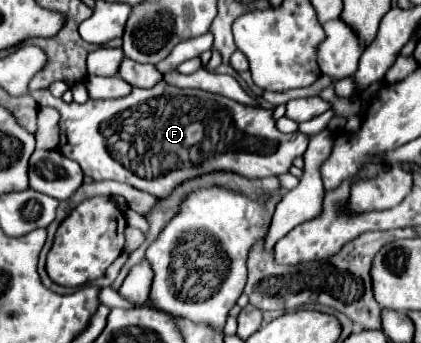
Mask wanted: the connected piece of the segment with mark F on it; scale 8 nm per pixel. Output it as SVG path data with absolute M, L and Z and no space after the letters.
M160 81L156 83L154 87L150 89L134 89L130 95L126 97L120 97L120 99L108 99L108 101L86 101L86 103L64 103L62 99L56 99L52 97L52 93L48 89L40 89L40 91L32 91L30 93L38 105L48 105L48 107L54 107L60 111L60 145L58 149L68 157L68 159L74 159L80 167L82 167L82 173L92 177L94 181L102 181L102 179L112 179L112 181L120 181L120 183L128 183L140 191L146 191L158 199L166 197L172 193L172 189L182 183L184 179L190 179L190 177L196 177L200 173L206 173L206 171L214 171L214 169L228 169L228 171L236 171L244 177L270 177L270 175L282 175L282 173L288 173L292 161L300 155L304 155L306 147L308 147L308 141L310 137L304 135L302 131L296 131L296 133L282 133L276 129L276 121L272 119L272 111L270 109L262 109L262 107L250 107L250 105L242 105L238 101L232 101L224 95L218 95L218 93L210 93L210 91L204 91L204 89L180 89L180 87L174 87L174 85L168 85L166 81Z

